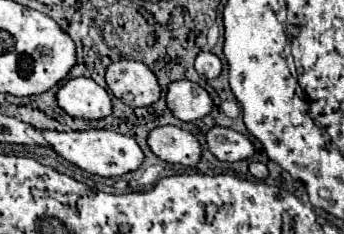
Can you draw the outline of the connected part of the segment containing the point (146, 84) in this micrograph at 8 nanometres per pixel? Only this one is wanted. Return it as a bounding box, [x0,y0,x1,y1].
[106,59,160,107]

